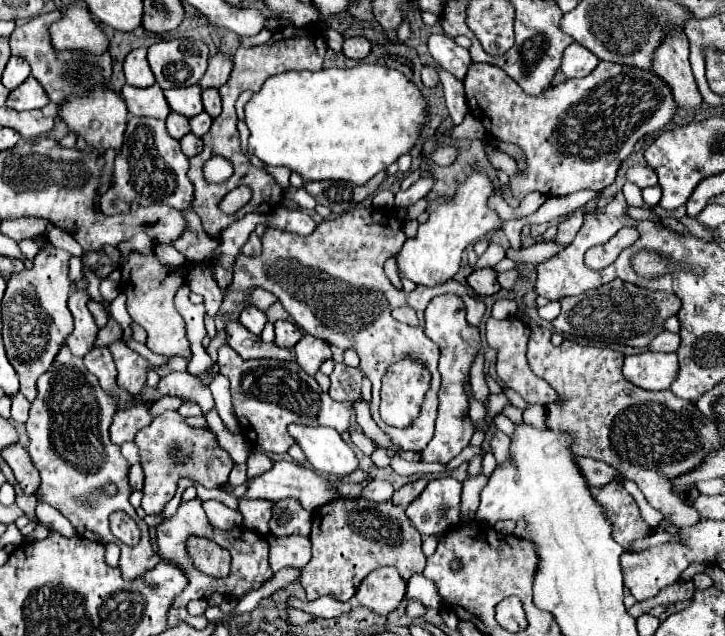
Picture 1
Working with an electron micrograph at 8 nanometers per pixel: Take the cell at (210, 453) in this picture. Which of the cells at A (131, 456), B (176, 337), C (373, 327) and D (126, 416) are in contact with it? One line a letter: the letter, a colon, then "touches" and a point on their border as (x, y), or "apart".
A: touches (138, 450)
B: apart
C: apart
D: touches (141, 429)

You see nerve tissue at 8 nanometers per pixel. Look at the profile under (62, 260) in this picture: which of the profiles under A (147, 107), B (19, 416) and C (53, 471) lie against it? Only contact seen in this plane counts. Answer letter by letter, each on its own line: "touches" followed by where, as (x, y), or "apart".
A: apart
B: touches (24, 396)
C: touches (46, 371)

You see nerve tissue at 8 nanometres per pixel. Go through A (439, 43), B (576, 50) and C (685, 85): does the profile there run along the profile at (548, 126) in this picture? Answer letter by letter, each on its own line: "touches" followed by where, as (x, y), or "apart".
A: touches (467, 71)
B: touches (585, 75)
C: touches (667, 88)

